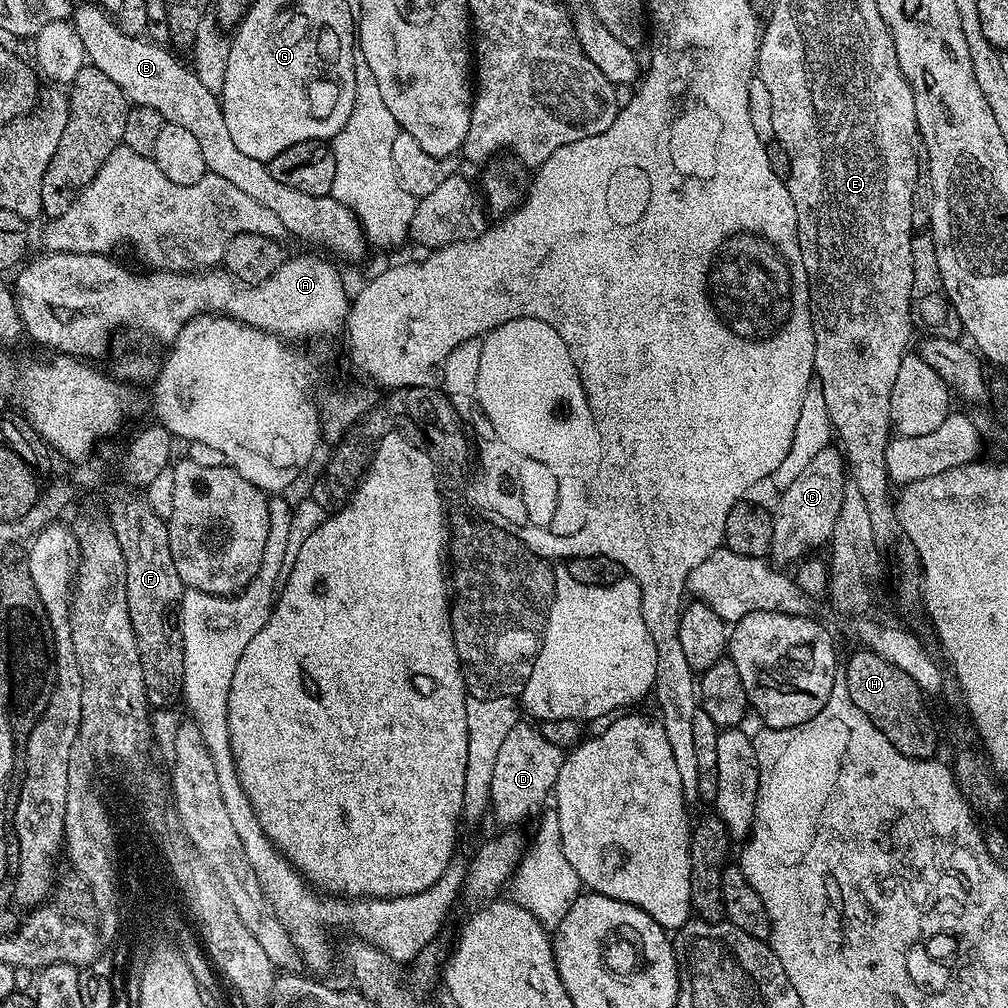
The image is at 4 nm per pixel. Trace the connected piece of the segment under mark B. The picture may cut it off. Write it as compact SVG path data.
M99 3L80 4L77 8L75 5L70 23L76 27L78 38L82 38L87 63L112 79L127 101L133 105L150 106L158 110L167 123L182 126L188 133L194 134L211 175L226 178L226 182L234 182L238 190L243 190L249 198L254 198L254 202L266 206L266 210L272 211L282 221L289 237L292 235L300 240L309 240L312 244L325 244L330 251L348 260L363 258L366 241L356 215L331 194L302 194L302 190L294 190L291 186L277 182L270 175L265 161L242 154L242 150L230 142L219 95L202 86L187 63L182 64L178 57L171 56L160 44L151 44L145 38L121 32L113 17Z

